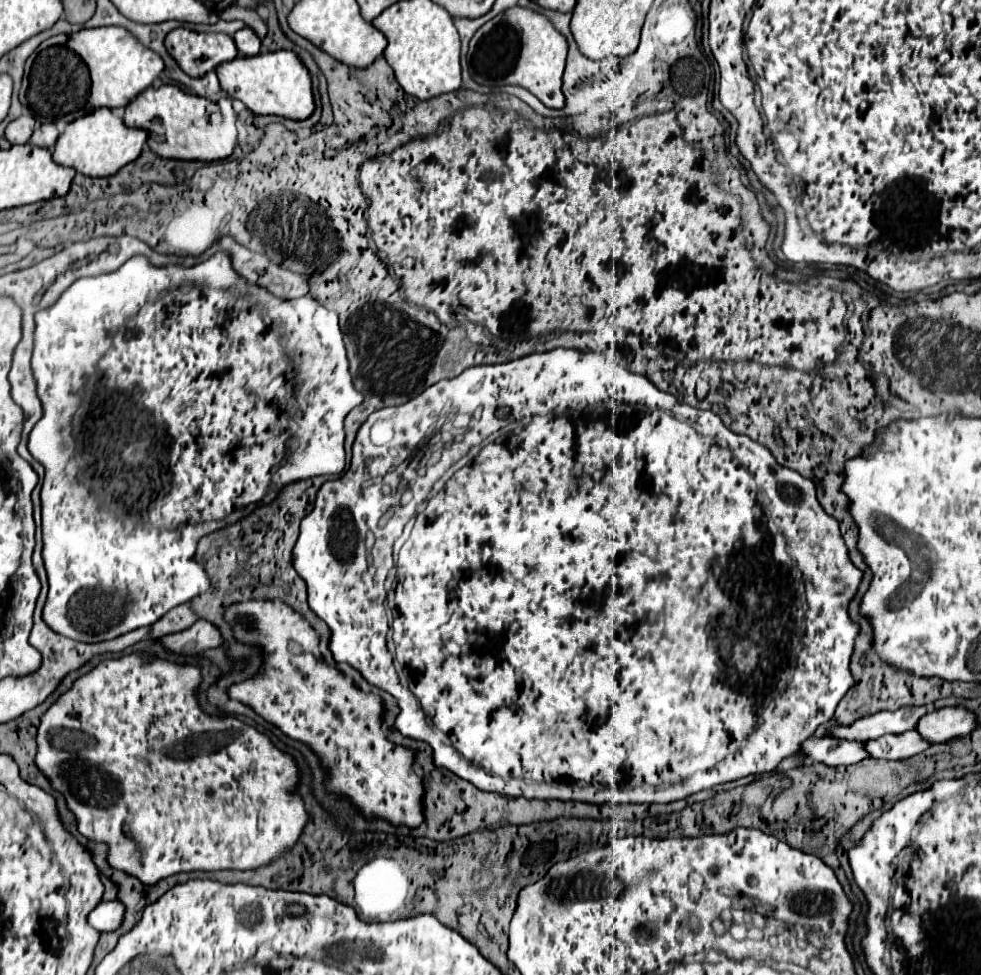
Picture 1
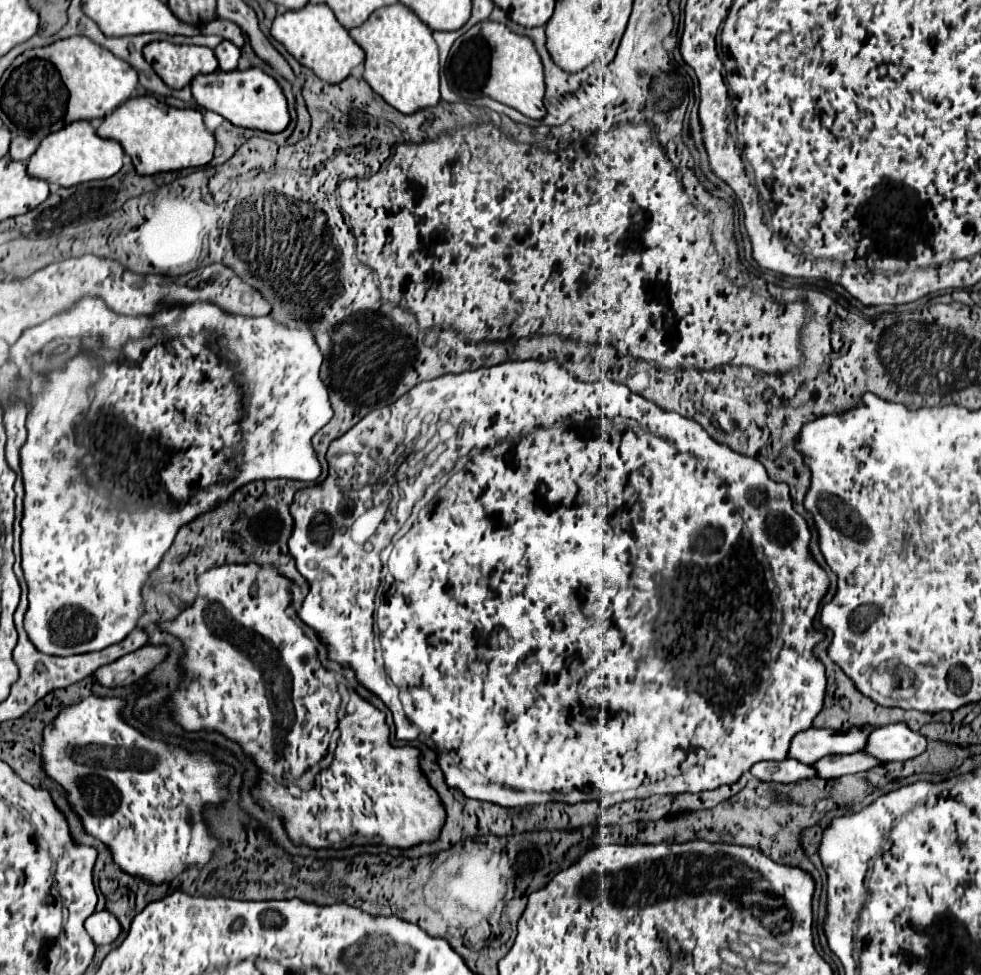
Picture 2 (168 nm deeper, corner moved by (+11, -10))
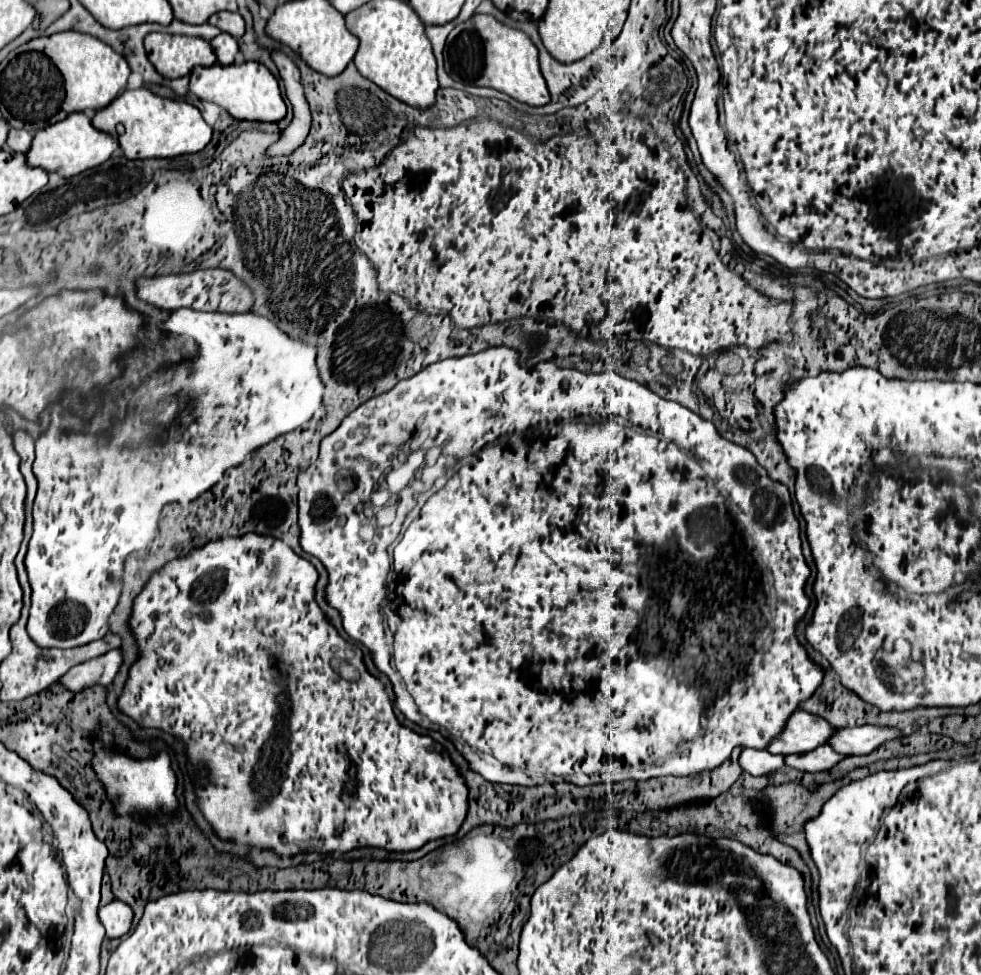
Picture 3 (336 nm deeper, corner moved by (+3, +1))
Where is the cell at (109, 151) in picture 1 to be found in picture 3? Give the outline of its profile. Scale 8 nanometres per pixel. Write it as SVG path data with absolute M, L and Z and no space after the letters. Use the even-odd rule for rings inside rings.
M74 112L66 120L40 130L34 136L26 158L28 158L28 164L34 168L38 166L38 168L44 168L46 172L58 172L60 176L70 178L70 176L76 176L84 170L88 170L88 168L104 164L106 160L110 160L110 156L118 148L120 148L120 144L114 136L96 130L84 112Z

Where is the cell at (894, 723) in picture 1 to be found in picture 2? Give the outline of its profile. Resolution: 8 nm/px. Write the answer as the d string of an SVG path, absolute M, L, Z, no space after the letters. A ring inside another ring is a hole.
M810 727L810 729L800 731L800 733L794 735L794 739L790 743L788 757L798 759L800 763L812 765L816 759L822 759L826 755L856 753L864 747L872 729L874 727L864 727L864 729L840 733L840 731Z

